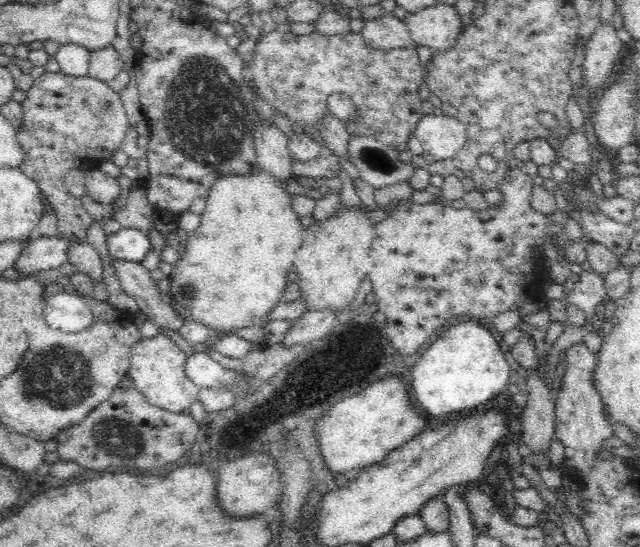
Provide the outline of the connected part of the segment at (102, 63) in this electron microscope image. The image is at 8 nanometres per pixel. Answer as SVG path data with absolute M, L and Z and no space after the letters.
M112 45L89 52L89 77L110 83L121 73L123 73L123 60Z

